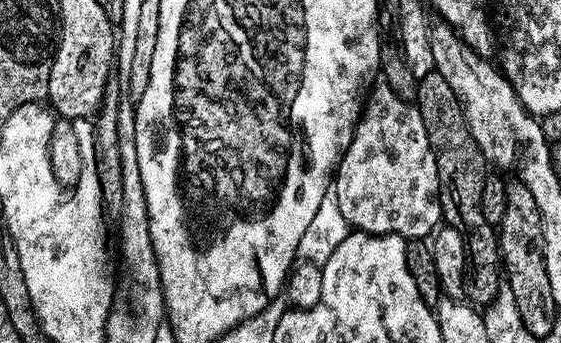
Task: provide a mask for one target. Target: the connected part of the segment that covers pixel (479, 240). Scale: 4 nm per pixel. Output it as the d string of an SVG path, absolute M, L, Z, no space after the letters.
M436 72L418 79L415 87L414 105L421 112L421 120L425 124L425 132L429 136L429 144L433 156L437 160L437 176L439 177L439 208L441 218L446 225L457 228L461 232L465 252L467 253L467 271L465 272L465 298L476 308L486 308L497 296L501 288L501 255L499 252L499 235L496 227L485 220L481 212L481 194L489 173L489 163L483 158L481 148L470 134L469 124L466 123L465 112L453 90L449 88L444 76Z

